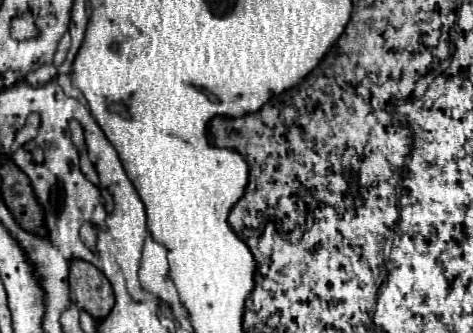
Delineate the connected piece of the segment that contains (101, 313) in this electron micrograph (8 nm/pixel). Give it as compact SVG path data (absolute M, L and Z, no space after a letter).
M70 259L70 299L78 309L94 317L106 317L114 307L110 281L92 263L82 259Z

